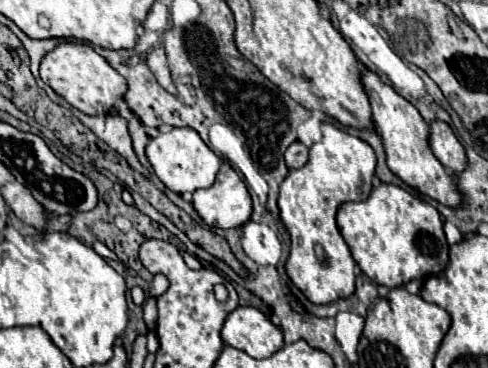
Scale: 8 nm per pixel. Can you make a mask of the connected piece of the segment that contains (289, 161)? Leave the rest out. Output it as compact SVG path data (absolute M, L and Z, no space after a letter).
M294 142L288 150L286 150L286 166L292 168L302 168L308 162L308 146L304 146L302 142Z

